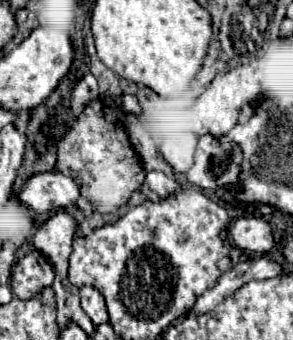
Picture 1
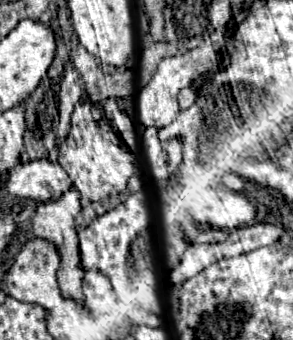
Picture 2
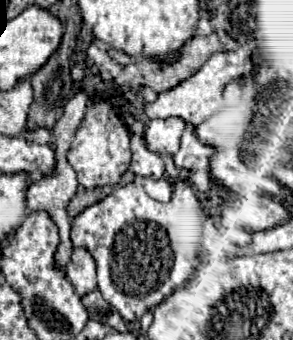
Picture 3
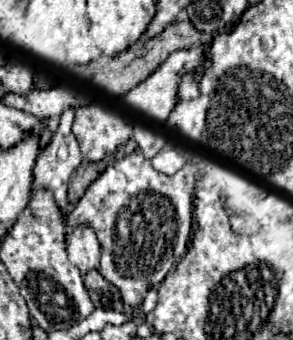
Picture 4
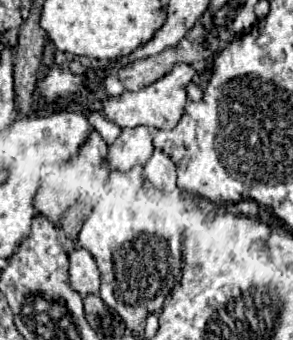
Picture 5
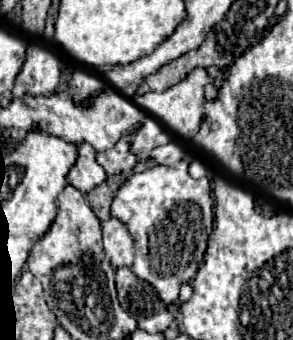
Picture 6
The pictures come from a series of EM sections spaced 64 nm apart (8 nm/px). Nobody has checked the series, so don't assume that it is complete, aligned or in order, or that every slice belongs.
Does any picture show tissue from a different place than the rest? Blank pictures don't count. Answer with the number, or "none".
none

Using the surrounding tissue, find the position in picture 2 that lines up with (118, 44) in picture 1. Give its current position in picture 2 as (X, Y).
(101, 32)

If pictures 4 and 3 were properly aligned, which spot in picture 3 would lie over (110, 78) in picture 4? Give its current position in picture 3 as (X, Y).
(153, 68)

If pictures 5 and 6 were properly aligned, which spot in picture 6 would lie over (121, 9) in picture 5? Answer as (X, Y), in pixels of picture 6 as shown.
(142, 12)

